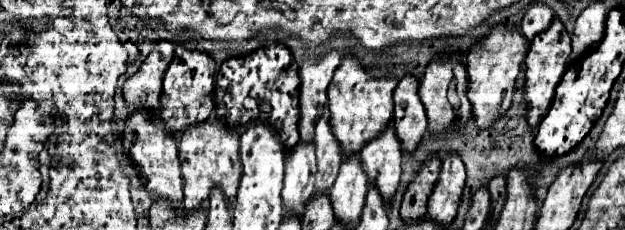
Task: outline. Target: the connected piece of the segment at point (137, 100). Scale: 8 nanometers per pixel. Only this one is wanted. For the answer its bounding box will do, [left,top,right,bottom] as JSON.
[124,41,174,111]

